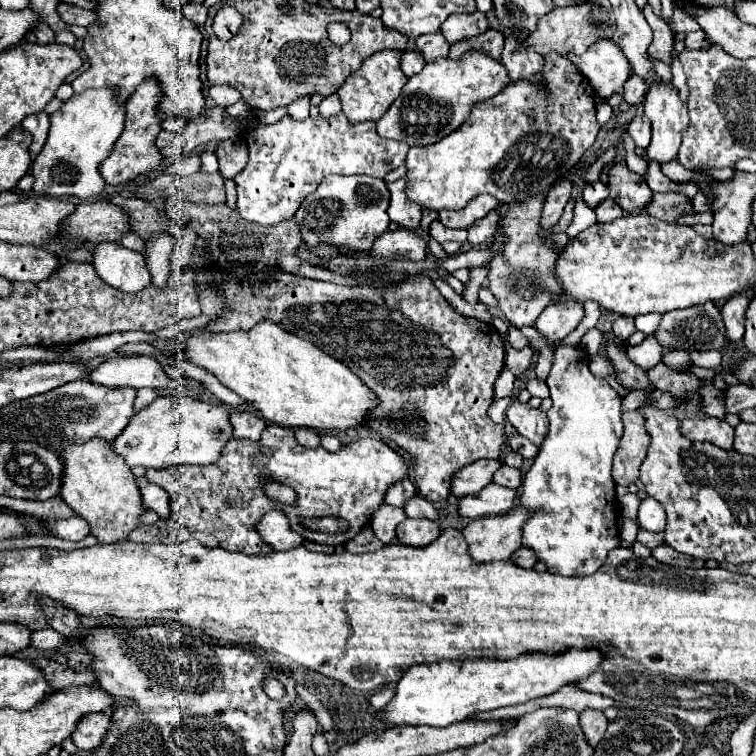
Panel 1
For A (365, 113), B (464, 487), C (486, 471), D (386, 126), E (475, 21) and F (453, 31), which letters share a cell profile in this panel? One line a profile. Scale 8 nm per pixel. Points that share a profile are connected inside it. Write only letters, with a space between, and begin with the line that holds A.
A
B C
D
E F

